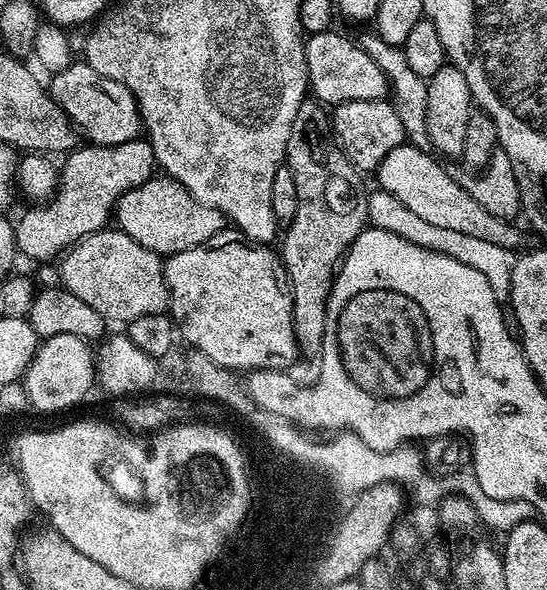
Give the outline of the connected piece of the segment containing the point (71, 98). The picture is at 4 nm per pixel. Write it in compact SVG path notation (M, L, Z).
M72 62L61 72L52 73L48 81L47 91L53 97L53 101L69 115L69 121L82 137L86 136L89 144L122 144L128 140L138 139L142 135L143 125L141 122L141 111L137 108L137 99L119 82L111 78L103 78L99 70L84 62Z

